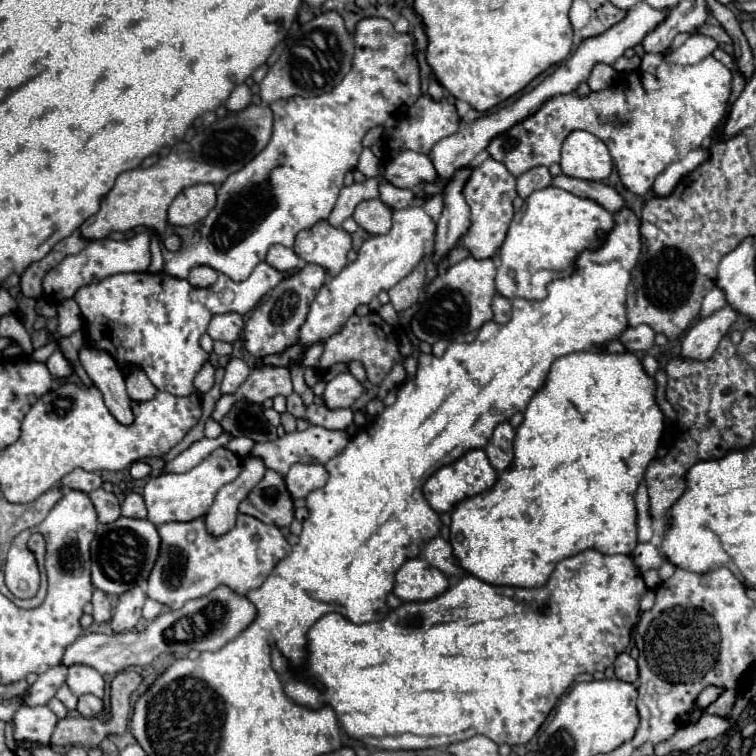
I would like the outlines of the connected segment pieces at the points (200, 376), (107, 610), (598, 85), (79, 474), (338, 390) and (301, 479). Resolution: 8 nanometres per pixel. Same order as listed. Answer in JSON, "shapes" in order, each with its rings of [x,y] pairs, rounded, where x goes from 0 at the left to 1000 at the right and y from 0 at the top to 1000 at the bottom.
{"shapes":[[[[271,478],[271,483],[266,485],[266,491],[258,496],[258,504],[255,509],[261,512],[263,520],[274,520],[279,512],[282,512],[282,483],[276,478]]],[[[126,779],[120,798],[123,798],[123,819],[126,819],[126,824],[142,824],[147,819],[147,795],[144,795],[142,784]]],[[[792,83],[787,86],[787,91],[782,94],[782,102],[779,102],[779,115],[782,120],[798,120],[803,115],[808,115],[816,104],[816,94],[808,89],[808,86],[800,86],[800,83]]],[[[99,620],[78,636],[81,647],[102,647],[110,652],[120,652],[123,647],[131,647],[134,642],[136,642],[136,636],[128,626],[118,626],[110,620]]],[[[456,491],[433,507],[427,528],[435,541],[448,541],[448,538],[464,538],[464,533],[472,525],[478,525],[478,520],[480,509],[462,491]]],[[[390,612],[377,628],[377,634],[380,634],[380,647],[385,649],[388,660],[396,660],[427,644],[427,639],[435,634],[435,626],[422,612],[406,612],[406,615]]]]}

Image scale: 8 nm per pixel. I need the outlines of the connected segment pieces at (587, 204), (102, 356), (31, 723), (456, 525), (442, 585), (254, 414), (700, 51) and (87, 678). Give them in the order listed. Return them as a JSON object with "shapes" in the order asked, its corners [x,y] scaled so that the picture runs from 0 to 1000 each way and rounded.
{"shapes":[[[[721,247],[702,255],[692,266],[692,274],[681,279],[671,313],[660,329],[657,385],[671,396],[721,396],[724,374],[755,364],[761,343],[774,329],[792,329],[798,321],[792,308],[806,308],[811,298],[811,282],[782,263],[769,263],[737,247]]],[[[110,459],[104,475],[126,512],[136,520],[139,536],[144,538],[149,552],[165,562],[176,560],[176,546],[171,538],[173,528],[165,515],[165,499],[152,475],[144,467],[131,464],[126,459]]],[[[30,933],[22,938],[17,948],[17,975],[22,980],[46,978],[49,983],[62,983],[67,978],[67,967],[73,964],[75,946],[65,935],[38,935]]],[[[774,464],[774,467],[755,467],[747,472],[739,472],[729,485],[729,491],[721,501],[721,509],[708,520],[708,525],[697,536],[692,560],[684,565],[681,583],[679,583],[679,602],[681,604],[679,604],[676,618],[660,628],[657,639],[647,649],[639,649],[623,660],[604,665],[599,679],[597,679],[597,716],[594,718],[599,724],[604,747],[612,750],[618,758],[628,761],[631,766],[639,766],[642,771],[649,771],[649,774],[718,776],[718,771],[726,766],[729,755],[734,753],[734,747],[742,739],[763,734],[769,729],[790,726],[795,731],[827,731],[827,734],[832,734],[843,721],[840,649],[853,631],[853,620],[856,620],[858,610],[866,604],[874,570],[877,570],[877,546],[866,530],[866,501],[851,491],[851,483],[840,470],[835,470],[835,467],[779,467],[779,464]]],[[[541,739],[522,761],[520,784],[530,795],[567,795],[581,790],[591,776],[591,763],[581,753],[560,745],[560,739]]],[[[313,530],[303,549],[292,557],[295,570],[306,573],[308,578],[329,578],[340,586],[348,583],[364,583],[366,570],[356,557],[351,557],[348,536],[332,533],[332,530]]],[[[917,46],[911,49],[898,65],[893,65],[885,75],[880,75],[885,83],[898,83],[898,86],[914,86],[925,83],[935,73],[940,73],[951,57],[935,46]]],[[[94,880],[91,893],[89,893],[89,909],[99,919],[112,919],[120,917],[126,922],[136,922],[139,914],[139,898],[120,882],[110,880]]]]}

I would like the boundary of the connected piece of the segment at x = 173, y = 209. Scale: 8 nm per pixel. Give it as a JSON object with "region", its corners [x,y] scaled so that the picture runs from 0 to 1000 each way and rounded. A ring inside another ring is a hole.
{"region":[[[255,245],[242,250],[224,271],[226,298],[255,298],[284,274],[287,250],[282,245]]]}

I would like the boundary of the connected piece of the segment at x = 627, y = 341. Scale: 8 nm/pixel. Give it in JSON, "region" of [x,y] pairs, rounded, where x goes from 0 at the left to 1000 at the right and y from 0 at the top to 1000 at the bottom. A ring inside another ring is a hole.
{"region":[[[843,430],[824,438],[819,448],[829,464],[856,464],[866,451],[866,438],[858,430]]]}

